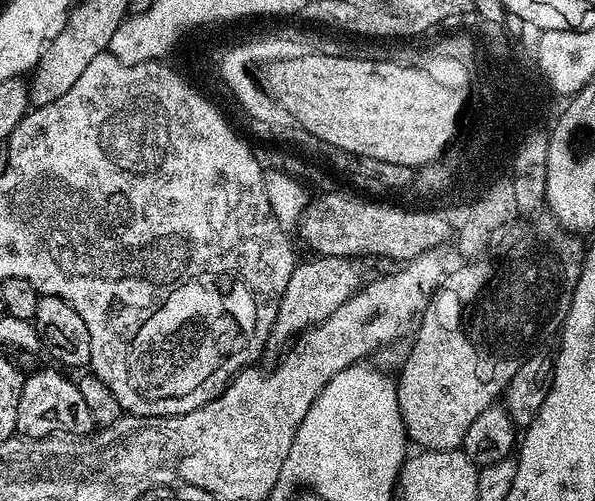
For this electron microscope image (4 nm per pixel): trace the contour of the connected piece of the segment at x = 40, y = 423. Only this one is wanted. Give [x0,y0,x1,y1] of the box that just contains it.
[18,369,95,438]

